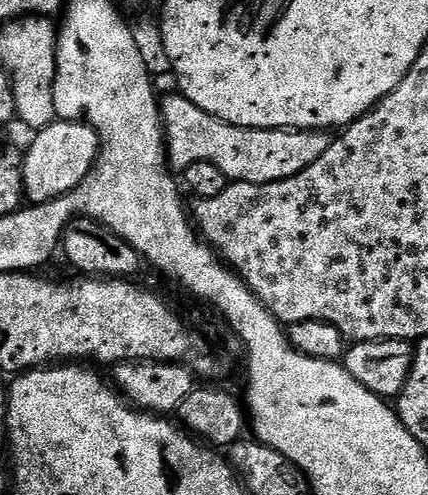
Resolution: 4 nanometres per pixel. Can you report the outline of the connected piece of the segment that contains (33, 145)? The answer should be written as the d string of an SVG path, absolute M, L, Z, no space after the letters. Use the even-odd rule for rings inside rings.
M65 118L48 124L34 136L37 137L30 142L29 149L24 149L21 165L26 197L33 202L58 200L79 187L96 164L99 151L97 131L84 122Z

